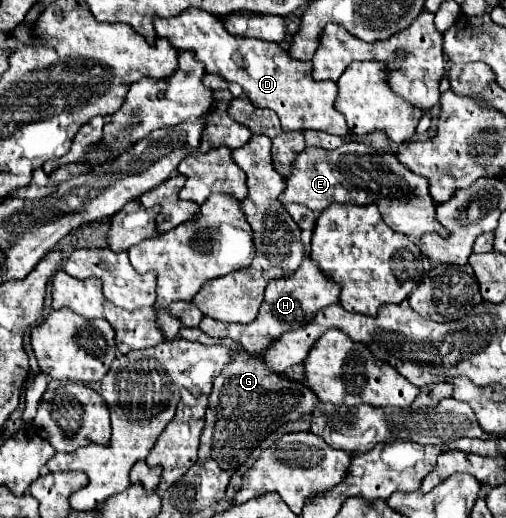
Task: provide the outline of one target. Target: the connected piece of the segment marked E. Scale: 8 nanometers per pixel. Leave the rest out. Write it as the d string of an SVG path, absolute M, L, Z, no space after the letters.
M307 147L299 153L293 173L287 177L285 193L281 203L299 203L315 213L327 207L339 205L369 205L377 203L381 217L391 225L393 231L407 235L411 241L421 239L425 233L437 233L449 237L449 233L435 219L435 203L429 195L429 181L415 173L409 173L405 165L399 163L395 153L343 153L341 149L321 149Z

